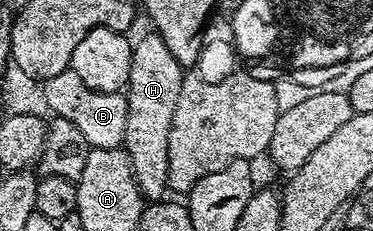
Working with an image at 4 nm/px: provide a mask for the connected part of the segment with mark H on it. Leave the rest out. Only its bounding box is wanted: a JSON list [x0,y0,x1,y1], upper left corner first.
[122,33,185,201]

